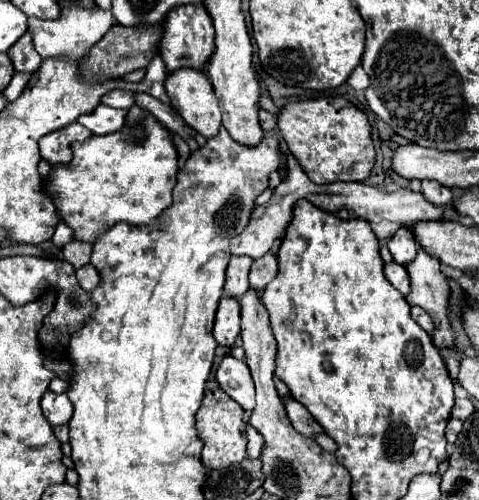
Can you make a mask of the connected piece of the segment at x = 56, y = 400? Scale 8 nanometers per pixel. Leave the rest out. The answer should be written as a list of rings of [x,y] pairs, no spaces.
[[[46,391],[42,397],[42,411],[50,425],[64,425],[72,417],[72,403],[66,393]]]

